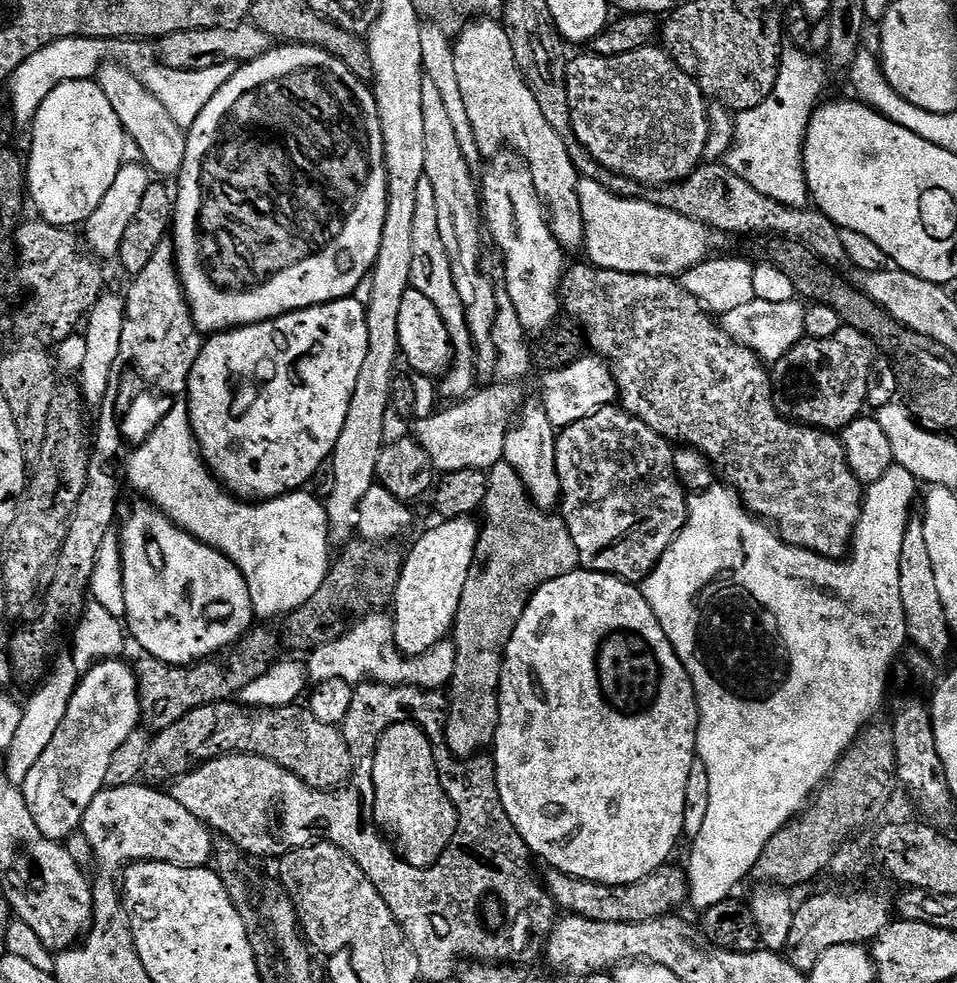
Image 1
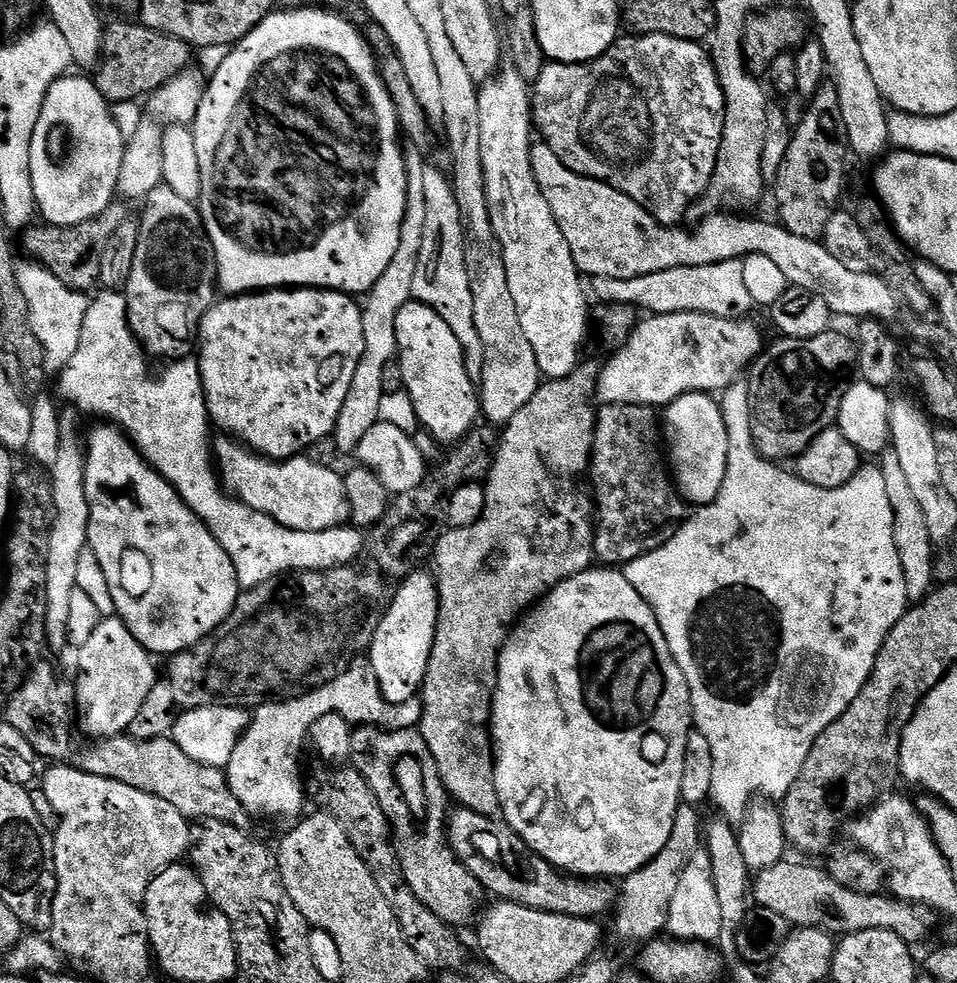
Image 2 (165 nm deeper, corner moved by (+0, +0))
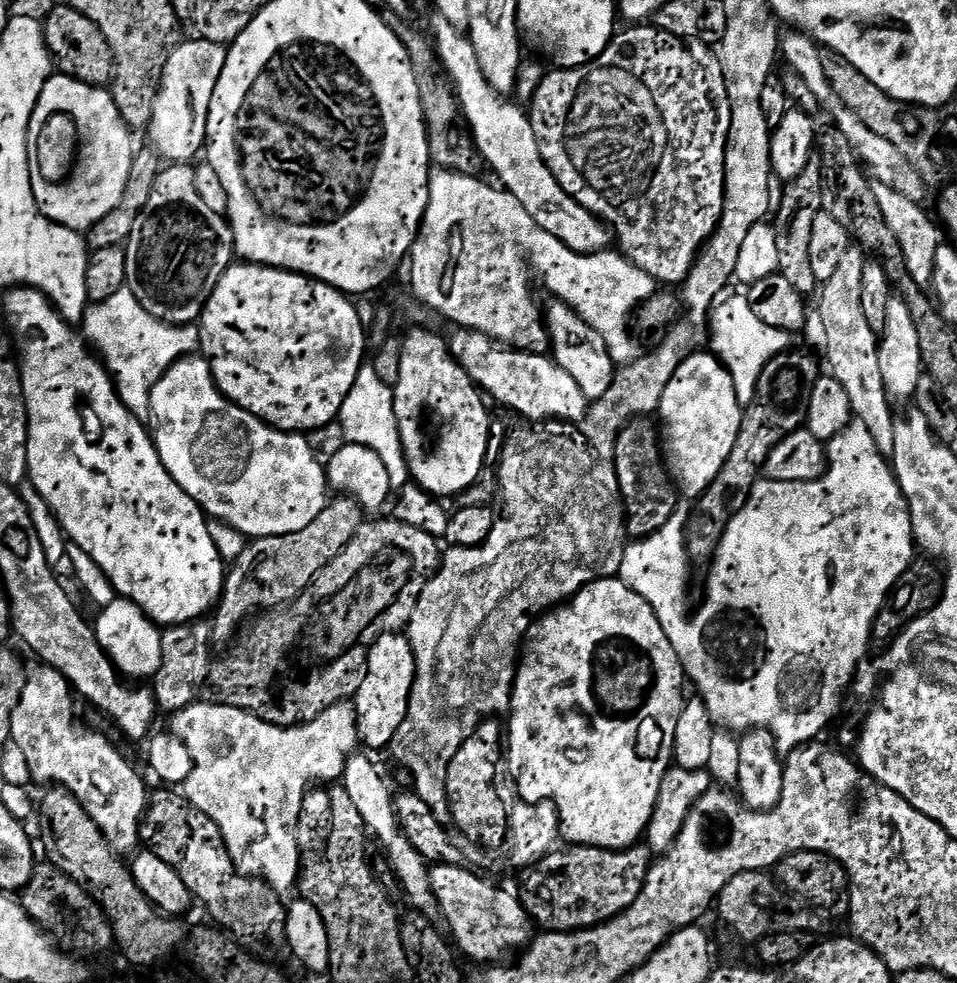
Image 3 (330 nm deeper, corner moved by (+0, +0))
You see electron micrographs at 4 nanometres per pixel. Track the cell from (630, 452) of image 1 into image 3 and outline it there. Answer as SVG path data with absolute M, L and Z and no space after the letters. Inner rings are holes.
M641 418L639 420L632 420L621 430L620 437L616 443L616 473L618 474L620 493L624 499L624 518L626 521L626 532L629 537L643 538L654 534L672 516L677 515L676 500L678 501L678 489L673 484L664 463L661 433L651 419Z

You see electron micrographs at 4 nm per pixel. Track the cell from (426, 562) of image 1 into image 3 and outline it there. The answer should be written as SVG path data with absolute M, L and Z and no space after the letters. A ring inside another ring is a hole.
M386 632L368 651L368 666L362 686L354 697L358 734L368 748L387 749L407 713L408 698L416 681L416 659L407 635Z

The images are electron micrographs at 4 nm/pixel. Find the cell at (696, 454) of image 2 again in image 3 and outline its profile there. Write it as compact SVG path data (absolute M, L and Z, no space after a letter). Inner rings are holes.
M701 350L681 362L670 386L666 386L666 394L662 394L658 413L664 463L681 497L700 497L718 478L718 470L726 466L726 458L734 450L743 417L734 378L719 357Z

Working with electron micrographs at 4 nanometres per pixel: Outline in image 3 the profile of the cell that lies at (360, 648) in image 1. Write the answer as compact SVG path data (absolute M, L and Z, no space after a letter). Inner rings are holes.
M197 702L170 716L171 735L180 739L192 755L192 769L184 779L182 795L218 826L224 847L240 875L255 876L263 880L273 892L285 894L295 886L300 876L302 853L298 846L296 827L298 814L302 814L304 795L310 790L310 785L316 782L311 780L318 779L323 772L328 776L339 777L345 758L357 751L358 723L355 707L348 702L335 704L310 722L295 724L292 728L279 728L255 712L229 704L211 703Z

